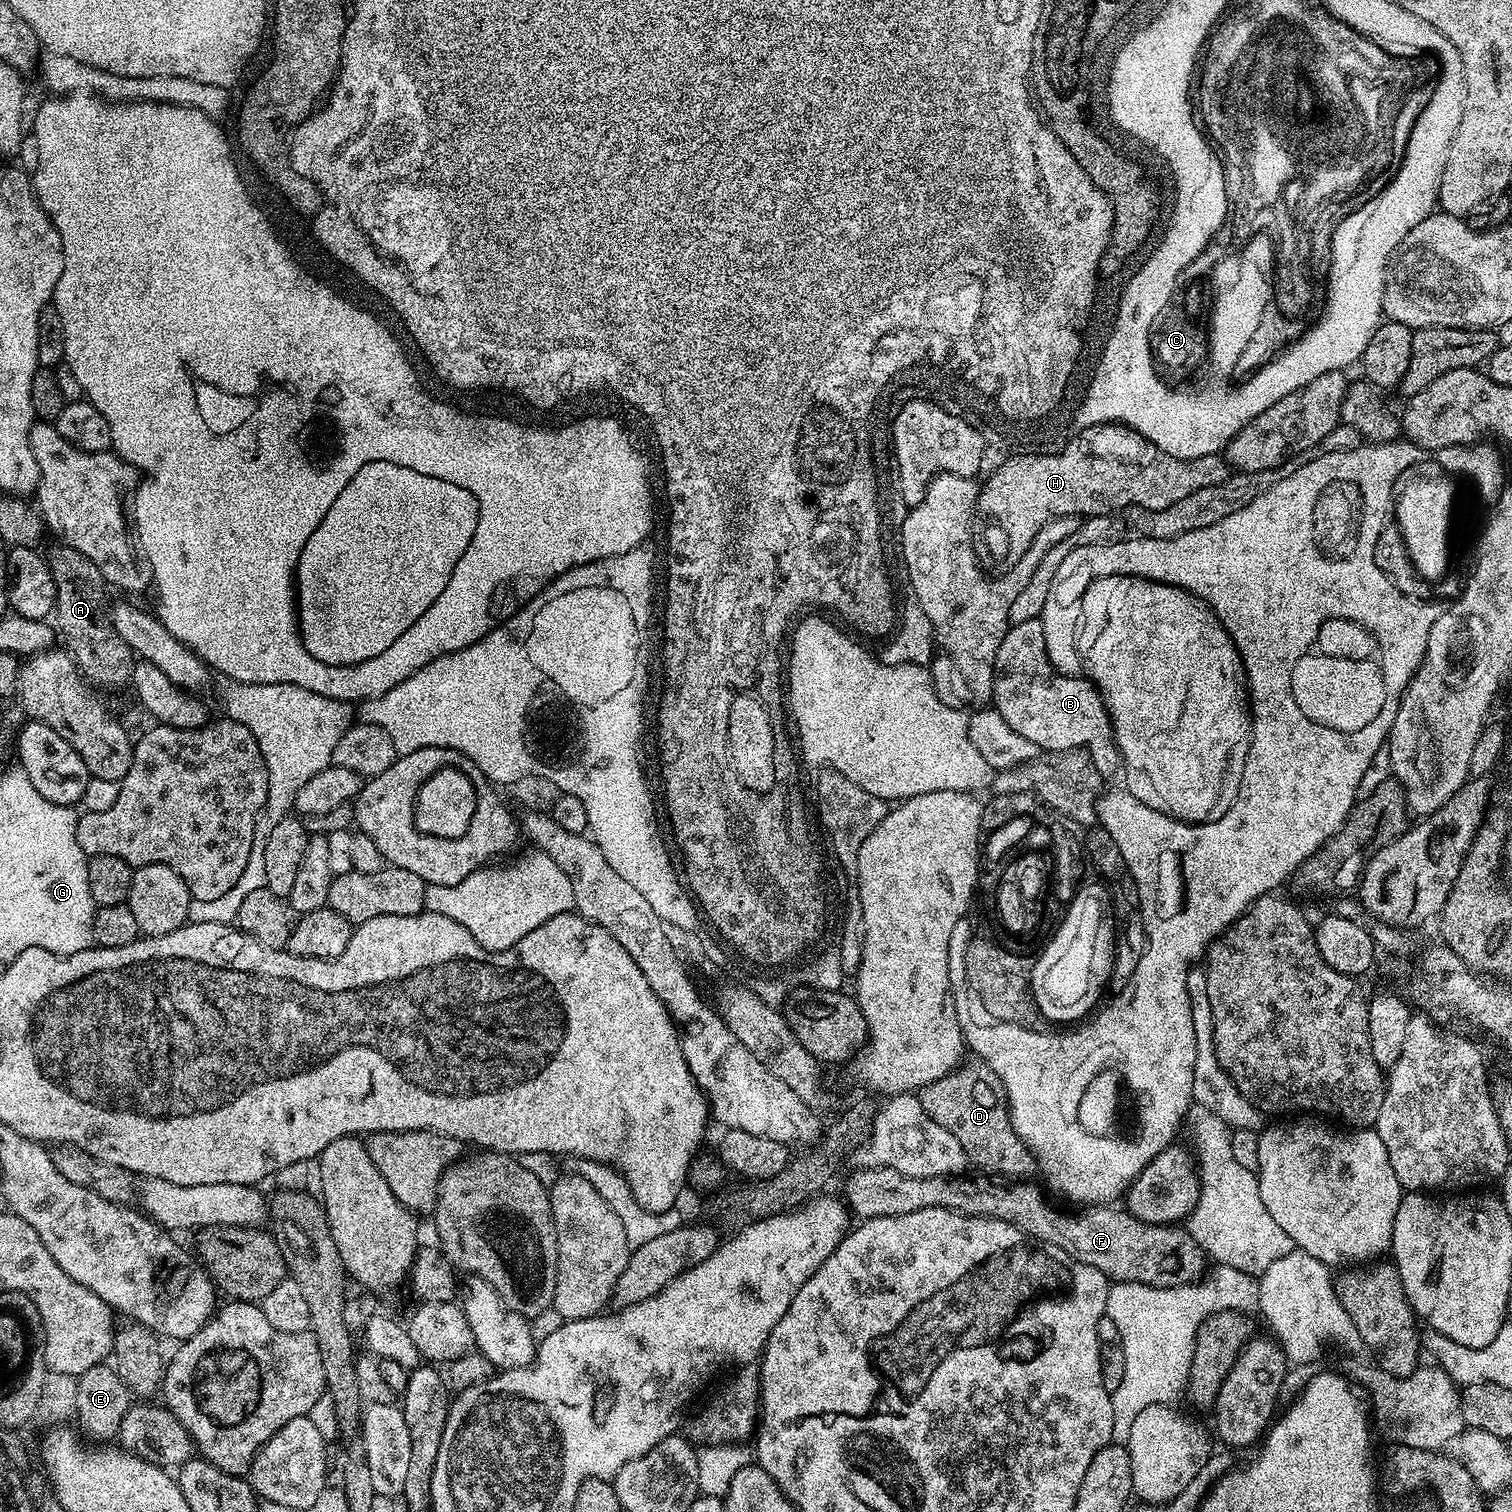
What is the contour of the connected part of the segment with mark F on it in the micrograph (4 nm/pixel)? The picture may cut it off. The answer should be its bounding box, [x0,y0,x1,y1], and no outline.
[842,1168,1206,1288]

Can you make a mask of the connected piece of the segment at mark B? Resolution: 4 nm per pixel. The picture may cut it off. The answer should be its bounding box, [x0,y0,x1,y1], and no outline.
[992,619,1122,778]

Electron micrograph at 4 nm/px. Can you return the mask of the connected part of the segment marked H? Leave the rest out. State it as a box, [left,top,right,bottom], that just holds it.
[972,424,1230,574]

